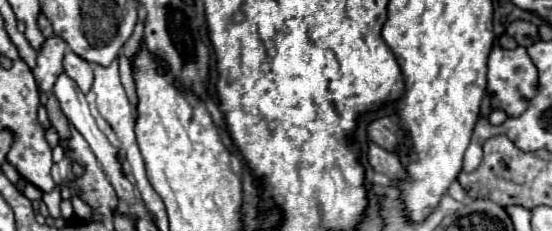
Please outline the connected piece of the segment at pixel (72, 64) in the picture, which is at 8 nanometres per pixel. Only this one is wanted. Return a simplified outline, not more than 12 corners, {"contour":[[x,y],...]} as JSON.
{"contour":[[66,52],[64,72],[86,94],[92,88],[92,66]]}

